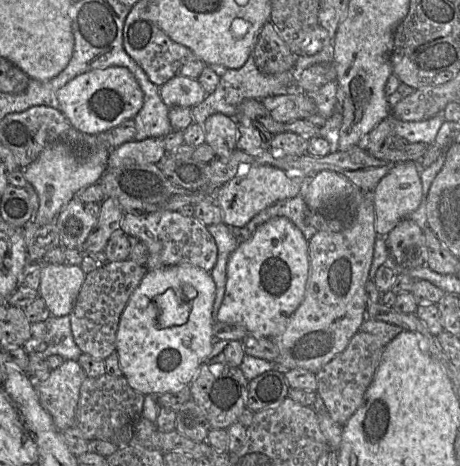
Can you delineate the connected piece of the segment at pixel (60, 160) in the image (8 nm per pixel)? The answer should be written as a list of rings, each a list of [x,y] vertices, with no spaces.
[[[62,142],[48,144],[38,158],[24,169],[24,176],[36,190],[40,206],[30,221],[47,224],[56,221],[60,211],[71,201],[76,193],[98,181],[108,167],[110,152],[115,148],[97,147],[96,151],[86,160],[80,161],[71,149]]]

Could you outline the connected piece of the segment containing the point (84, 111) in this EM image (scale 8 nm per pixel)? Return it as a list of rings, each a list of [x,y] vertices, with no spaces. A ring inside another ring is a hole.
[[[112,66],[85,72],[58,91],[60,111],[78,131],[90,135],[106,132],[133,119],[143,106],[143,91],[131,71]]]

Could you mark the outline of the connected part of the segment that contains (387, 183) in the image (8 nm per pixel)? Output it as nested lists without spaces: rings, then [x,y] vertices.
[[[413,161],[395,164],[375,188],[375,230],[386,236],[403,219],[416,211],[422,200],[419,165]]]

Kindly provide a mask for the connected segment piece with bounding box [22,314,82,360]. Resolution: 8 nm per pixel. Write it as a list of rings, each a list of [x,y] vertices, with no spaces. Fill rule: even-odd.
[[[70,314],[46,320],[47,333],[43,337],[33,337],[22,346],[27,354],[36,354],[44,359],[59,355],[66,360],[78,360],[82,351],[76,344],[72,330]]]

